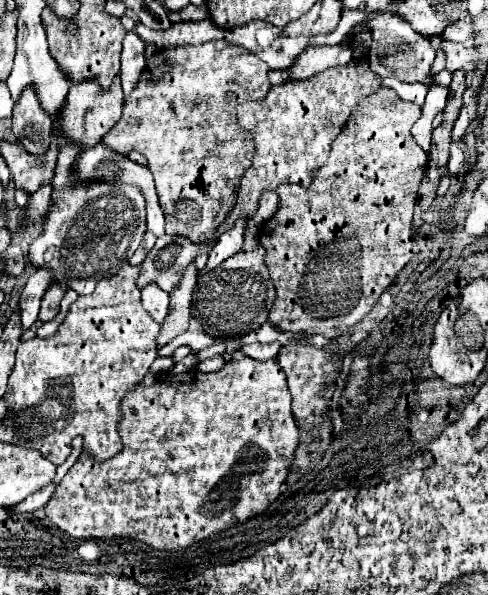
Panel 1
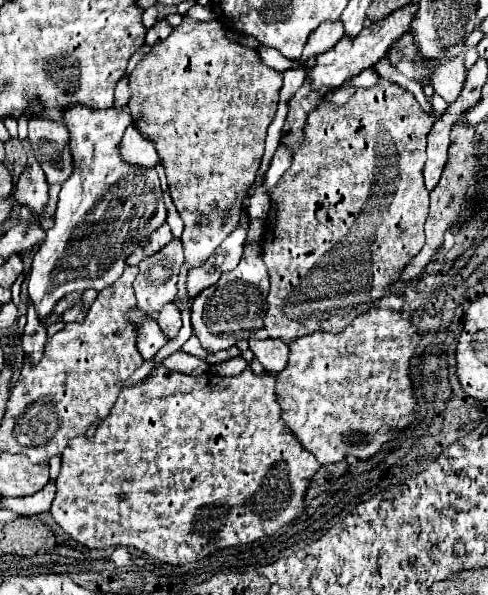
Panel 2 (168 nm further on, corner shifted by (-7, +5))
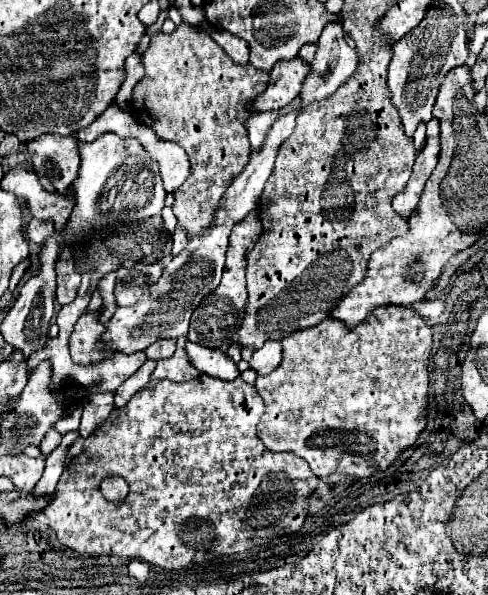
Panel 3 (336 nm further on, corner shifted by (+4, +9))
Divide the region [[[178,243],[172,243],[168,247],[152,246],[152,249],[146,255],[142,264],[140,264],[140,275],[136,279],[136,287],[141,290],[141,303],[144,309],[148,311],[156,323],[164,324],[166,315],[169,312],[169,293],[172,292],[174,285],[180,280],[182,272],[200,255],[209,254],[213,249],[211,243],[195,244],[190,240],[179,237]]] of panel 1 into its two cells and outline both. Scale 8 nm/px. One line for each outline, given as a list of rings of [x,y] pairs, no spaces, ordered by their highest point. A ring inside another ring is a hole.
[[[183,237],[179,238],[178,243],[172,243],[168,247],[152,246],[140,264],[140,275],[136,279],[139,290],[144,289],[146,284],[156,283],[165,292],[172,292],[188,264],[200,255],[209,254],[213,249],[209,242],[195,244]]]
[[[156,283],[146,284],[141,290],[141,303],[152,319],[162,326],[169,312],[169,293],[160,289]]]

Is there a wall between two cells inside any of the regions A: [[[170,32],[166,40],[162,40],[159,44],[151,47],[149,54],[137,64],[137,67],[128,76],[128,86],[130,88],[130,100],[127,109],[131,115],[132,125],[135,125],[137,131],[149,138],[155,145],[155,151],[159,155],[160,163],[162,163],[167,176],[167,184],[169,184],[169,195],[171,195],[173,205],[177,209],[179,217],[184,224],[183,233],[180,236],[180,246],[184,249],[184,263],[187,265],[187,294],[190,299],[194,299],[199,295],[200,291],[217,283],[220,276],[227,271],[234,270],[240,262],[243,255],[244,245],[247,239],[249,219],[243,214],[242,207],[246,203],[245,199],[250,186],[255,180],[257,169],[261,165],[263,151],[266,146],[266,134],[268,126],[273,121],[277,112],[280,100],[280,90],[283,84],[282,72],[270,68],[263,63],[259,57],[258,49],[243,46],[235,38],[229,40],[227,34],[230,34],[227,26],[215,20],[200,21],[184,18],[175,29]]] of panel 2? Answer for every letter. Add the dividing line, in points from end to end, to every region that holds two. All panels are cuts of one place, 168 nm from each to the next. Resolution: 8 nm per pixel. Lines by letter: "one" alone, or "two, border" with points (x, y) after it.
A: two, border (243, 214), (239, 218), (238, 225), (202, 263), (188, 270)

